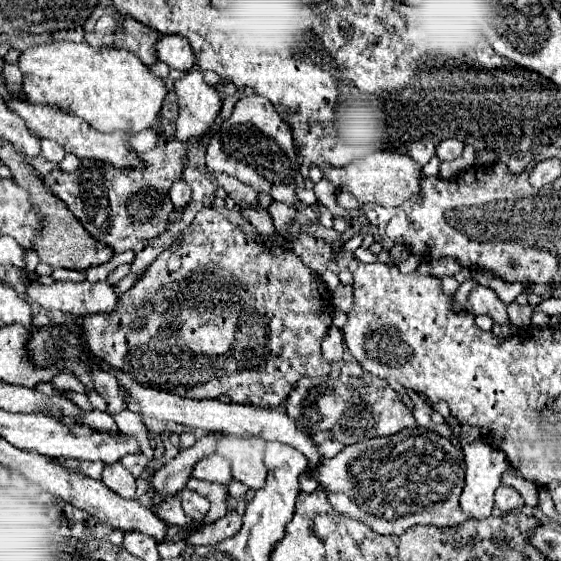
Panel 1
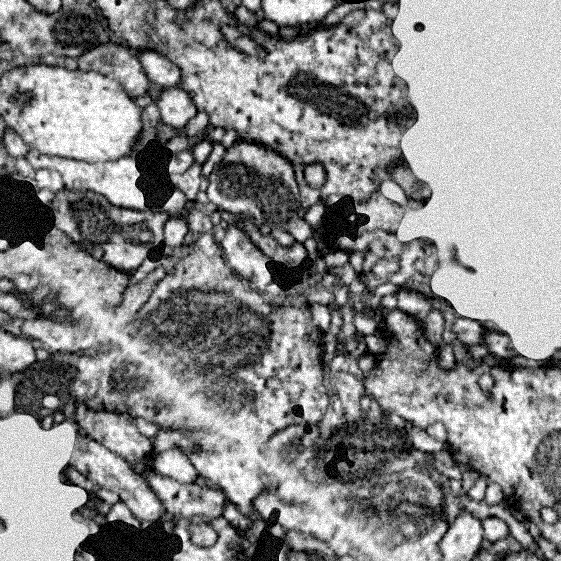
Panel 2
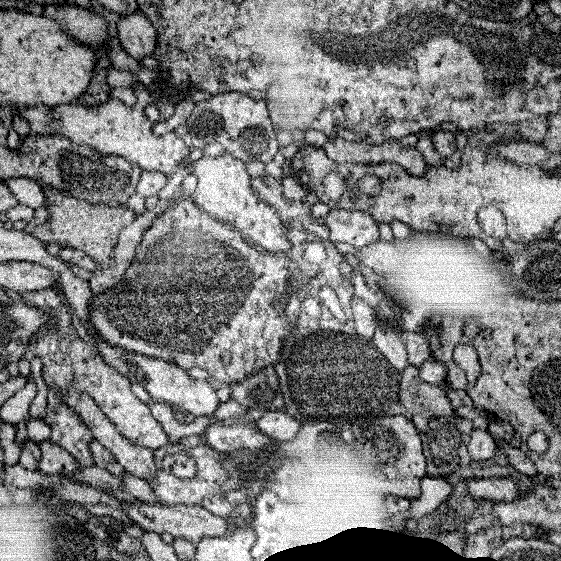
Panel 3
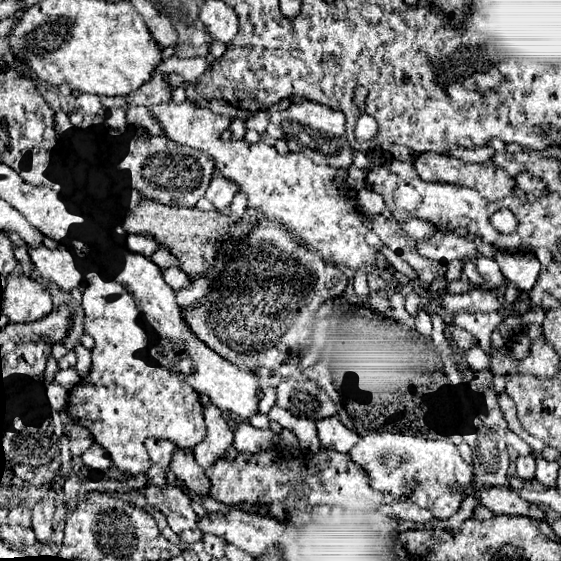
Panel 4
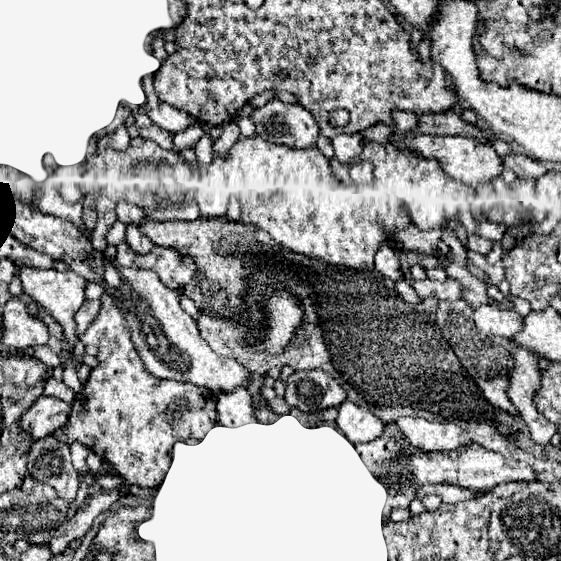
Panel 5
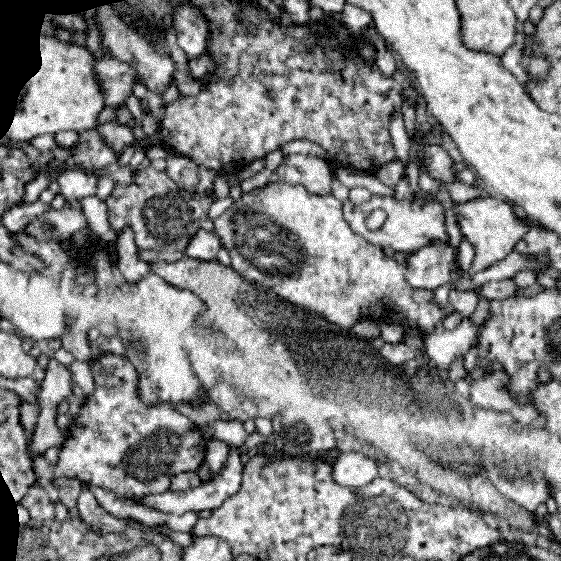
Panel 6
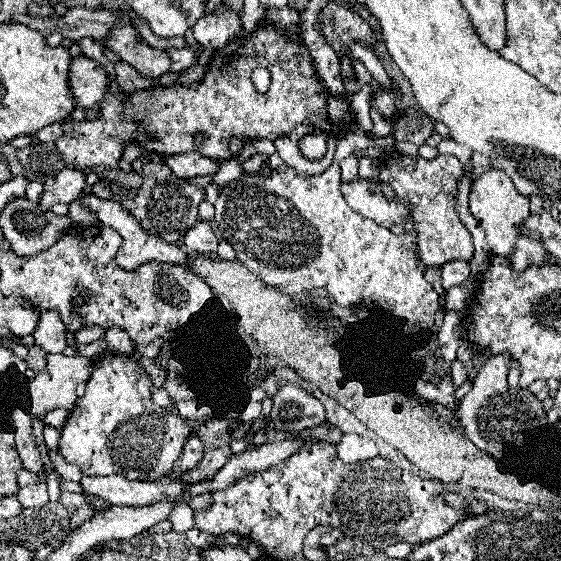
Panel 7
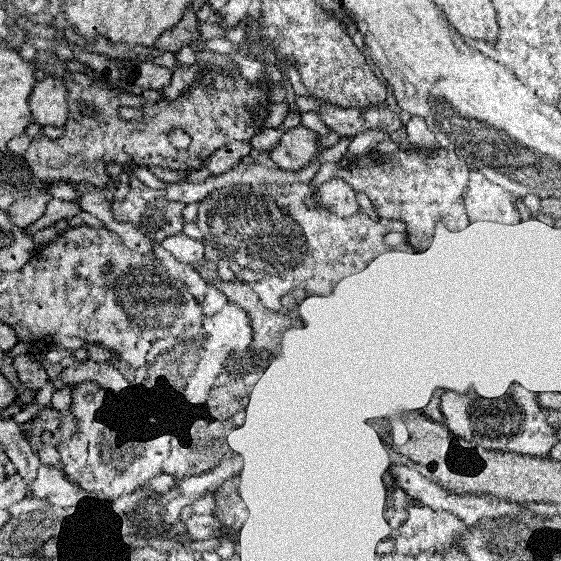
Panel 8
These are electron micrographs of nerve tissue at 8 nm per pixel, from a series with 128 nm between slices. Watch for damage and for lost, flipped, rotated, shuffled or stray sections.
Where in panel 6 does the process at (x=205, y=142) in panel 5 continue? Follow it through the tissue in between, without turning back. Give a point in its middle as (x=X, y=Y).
(x=218, y=208)

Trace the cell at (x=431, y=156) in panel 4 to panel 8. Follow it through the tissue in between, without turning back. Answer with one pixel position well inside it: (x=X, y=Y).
(x=493, y=212)

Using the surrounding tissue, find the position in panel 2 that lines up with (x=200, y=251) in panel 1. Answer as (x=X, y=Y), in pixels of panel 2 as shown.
(x=195, y=282)

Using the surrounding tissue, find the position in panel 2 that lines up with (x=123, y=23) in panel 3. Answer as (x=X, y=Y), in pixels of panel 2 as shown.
(x=154, y=79)

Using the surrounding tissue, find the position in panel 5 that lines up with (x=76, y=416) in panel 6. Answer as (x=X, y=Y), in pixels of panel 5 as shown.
(x=86, y=386)

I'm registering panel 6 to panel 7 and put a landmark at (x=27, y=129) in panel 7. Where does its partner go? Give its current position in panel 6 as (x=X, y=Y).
(x=37, y=133)

